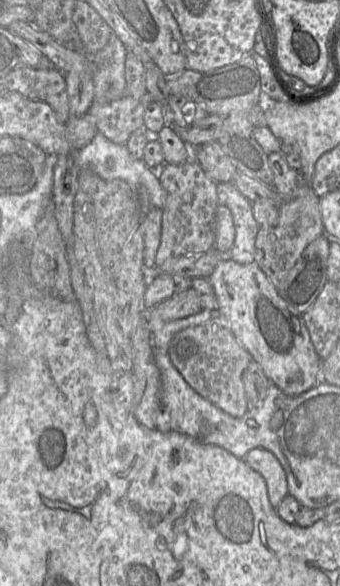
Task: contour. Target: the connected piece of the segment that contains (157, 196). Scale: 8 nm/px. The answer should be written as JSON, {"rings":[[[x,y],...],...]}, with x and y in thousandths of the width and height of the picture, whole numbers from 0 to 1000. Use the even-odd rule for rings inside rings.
{"rings":[[[285,227],[262,246],[209,259],[206,270],[229,288],[262,287],[303,305],[353,305],[391,319],[426,321],[438,331],[441,350],[453,355],[482,353],[488,328],[465,304],[465,297],[453,287],[435,285],[418,270],[388,266],[368,244],[335,244],[297,227]]]}

